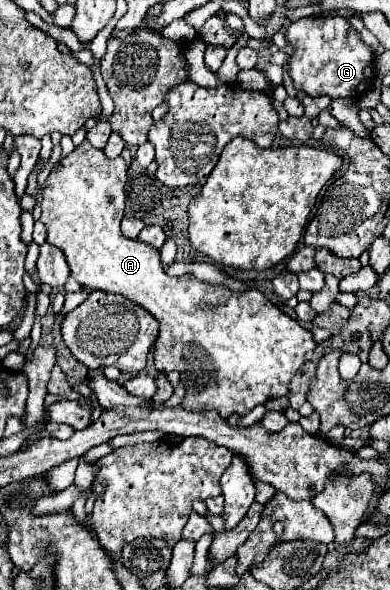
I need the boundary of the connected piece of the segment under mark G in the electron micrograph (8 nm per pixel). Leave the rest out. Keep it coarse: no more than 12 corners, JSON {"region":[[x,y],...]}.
{"region":[[342,16],[290,24],[288,74],[310,96],[360,98],[374,50]]}

